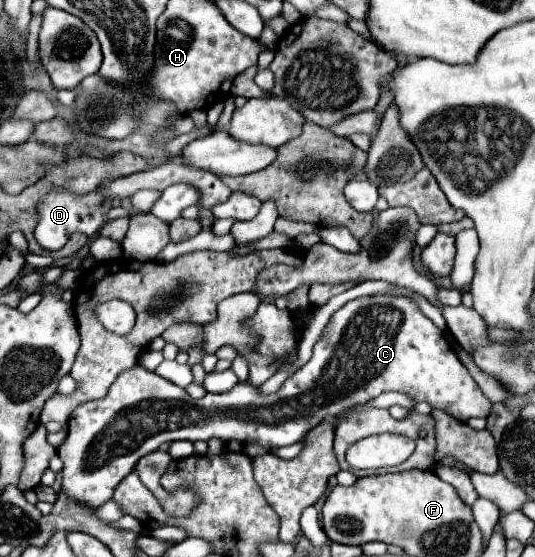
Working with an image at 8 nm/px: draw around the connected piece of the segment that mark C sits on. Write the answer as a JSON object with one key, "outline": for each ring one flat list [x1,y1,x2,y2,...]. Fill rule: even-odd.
{"outline":[[375,294,351,300,331,316,325,332,329,332,329,344,315,344,311,360,293,376,289,376,275,394,263,394,257,386,249,382,239,382,229,392,205,394,201,400,193,400,183,388,157,376,155,372,145,370,139,364,135,364,131,370,121,372,121,376,117,376,117,380,111,384,105,398,79,406,69,418,67,436,57,448,57,454,63,460,65,494,75,500,81,498,81,502,97,508,113,496,119,480,133,470,135,460,139,460,147,452,157,450,161,444,175,440,197,442,193,438,219,438,223,442,255,442,265,450,291,446,321,420,333,418,355,404,365,404,377,398,381,392,391,390,409,396,413,402,427,402,431,408,443,410,461,422,467,422,469,418,487,418,491,412,491,400,485,400,475,380,469,376,467,368,451,350,443,332,439,328,435,332,435,324,427,316,423,316,419,308,409,302,409,298]]}

